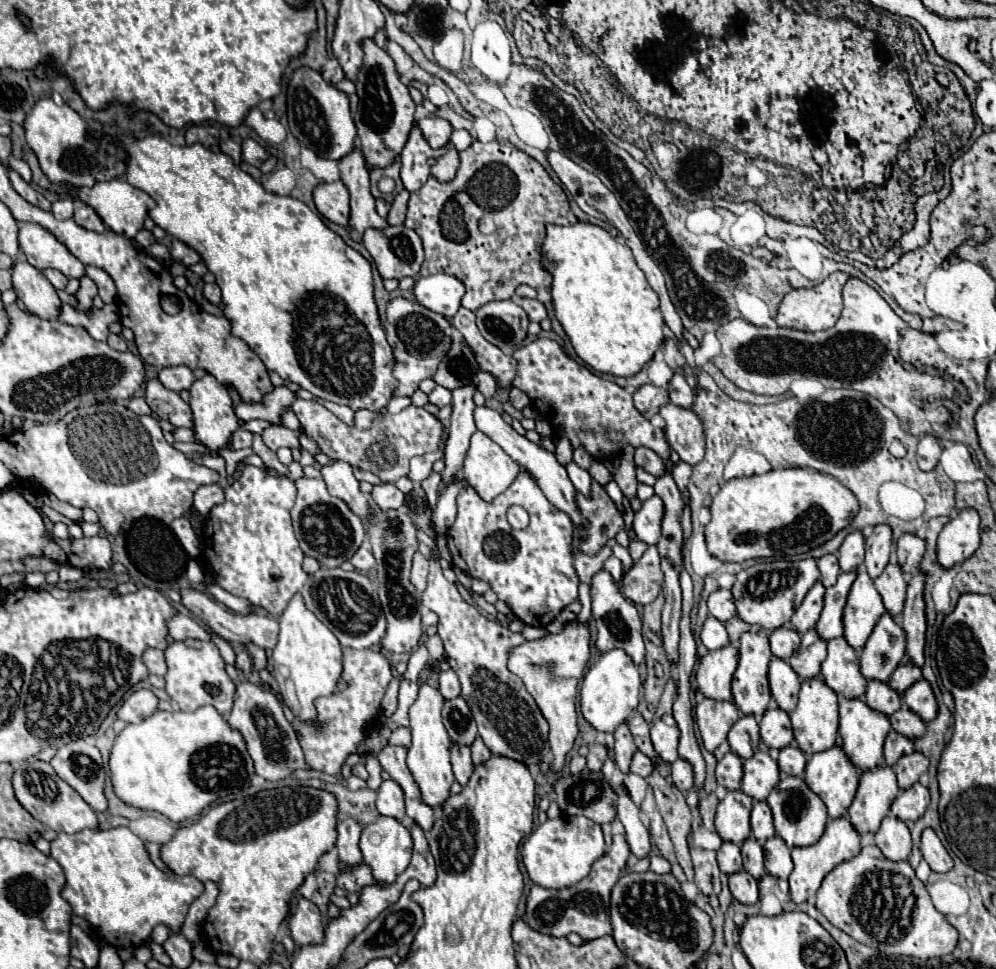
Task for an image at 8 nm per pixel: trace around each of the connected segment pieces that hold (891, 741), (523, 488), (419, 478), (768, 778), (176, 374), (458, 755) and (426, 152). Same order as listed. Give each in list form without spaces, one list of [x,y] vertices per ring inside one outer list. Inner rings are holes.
[[[891,730],[887,734],[887,740],[885,740],[885,762],[889,766],[895,766],[901,756],[911,754],[911,752],[915,752],[913,740],[907,740],[907,736],[899,736],[899,732],[895,732],[895,730]]]
[[[519,470],[511,488],[493,502],[485,502],[471,486],[465,486],[457,496],[457,518],[451,526],[453,564],[471,578],[487,582],[497,598],[507,602],[513,614],[525,624],[545,626],[567,604],[577,600],[579,578],[569,550],[571,538],[571,518],[543,496],[527,470]],[[513,504],[519,504],[529,512],[531,524],[527,530],[513,530],[509,526],[507,508]]]
[[[447,430],[443,432],[443,438],[441,438],[441,442],[439,442],[437,452],[431,452],[431,454],[425,454],[425,456],[417,456],[417,458],[411,460],[411,468],[409,468],[409,474],[407,474],[407,476],[409,476],[413,482],[423,482],[423,480],[431,474],[433,462],[443,460],[443,448],[445,448],[445,444],[447,444]]]
[[[757,750],[751,758],[743,762],[743,768],[745,768],[745,776],[741,790],[749,794],[753,800],[765,800],[771,788],[779,784],[779,766],[769,752]]]
[[[175,366],[175,368],[163,368],[159,372],[159,382],[165,388],[171,388],[173,392],[181,392],[181,390],[189,390],[195,378],[187,366]]]
[[[451,744],[451,766],[455,780],[465,786],[471,772],[473,772],[473,762],[471,762],[471,748],[463,748],[461,744]]]
[[[415,124],[413,130],[409,132],[409,138],[407,138],[407,144],[401,152],[401,180],[403,180],[403,186],[409,190],[409,192],[415,192],[419,190],[427,178],[429,178],[429,164],[427,164],[427,158],[439,157],[445,154],[447,151],[446,145],[439,149],[432,149],[427,140],[423,140],[423,134],[419,132],[419,126]]]

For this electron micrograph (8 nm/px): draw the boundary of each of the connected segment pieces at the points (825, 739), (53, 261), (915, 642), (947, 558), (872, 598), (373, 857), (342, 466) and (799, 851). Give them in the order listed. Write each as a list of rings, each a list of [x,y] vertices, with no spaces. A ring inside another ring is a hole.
[[[821,678],[803,680],[799,690],[799,702],[797,708],[791,714],[791,724],[795,732],[795,740],[799,748],[809,756],[815,752],[829,750],[837,744],[837,726],[839,726],[839,714],[837,714],[837,692],[831,692],[827,684],[823,684]]]
[[[23,222],[19,226],[19,244],[27,262],[37,270],[57,268],[67,278],[83,278],[85,264],[67,252],[67,246],[55,234],[47,232],[47,228]]]
[[[919,570],[913,574],[907,586],[907,600],[905,600],[905,610],[903,610],[903,622],[901,626],[907,632],[907,658],[913,660],[913,664],[923,666],[925,656],[925,630],[927,630],[927,616],[925,616],[925,580],[927,576]]]
[[[973,508],[961,510],[949,520],[937,540],[937,558],[945,568],[967,560],[979,548],[979,514]]]
[[[861,570],[849,590],[845,614],[843,614],[843,624],[845,624],[843,636],[857,652],[861,652],[879,616],[883,614],[885,614],[883,598],[879,596],[871,576],[867,576],[867,572]]]
[[[377,814],[375,824],[363,830],[359,848],[363,860],[373,868],[375,880],[391,884],[411,860],[411,830],[401,820]]]
[[[335,460],[329,466],[323,466],[321,468],[321,476],[323,476],[325,484],[327,484],[327,490],[333,496],[343,498],[349,504],[349,508],[355,514],[359,514],[363,518],[363,522],[367,522],[367,516],[369,516],[371,508],[369,508],[365,496],[359,490],[359,482],[353,476],[351,464],[341,462],[341,460]]]
[[[841,816],[839,820],[829,820],[825,826],[825,834],[819,838],[819,842],[807,846],[807,848],[793,848],[791,856],[793,856],[793,872],[789,874],[789,888],[791,888],[791,898],[799,904],[799,902],[813,902],[817,888],[821,886],[823,878],[841,862],[851,860],[853,856],[857,856],[861,852],[861,834],[857,832],[857,828],[851,824],[851,820],[847,816]]]

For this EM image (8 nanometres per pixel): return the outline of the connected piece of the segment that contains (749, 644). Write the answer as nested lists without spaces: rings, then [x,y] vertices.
[[[749,630],[741,636],[739,646],[739,666],[733,676],[733,702],[741,710],[741,714],[751,714],[755,718],[761,718],[761,714],[767,710],[771,702],[771,690],[767,680],[767,666],[771,660],[771,648],[769,638],[763,630]]]

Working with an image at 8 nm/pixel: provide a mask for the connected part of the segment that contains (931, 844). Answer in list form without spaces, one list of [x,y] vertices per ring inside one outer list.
[[[925,828],[921,834],[921,854],[929,862],[933,872],[947,872],[953,868],[953,860],[933,832],[933,828]]]

